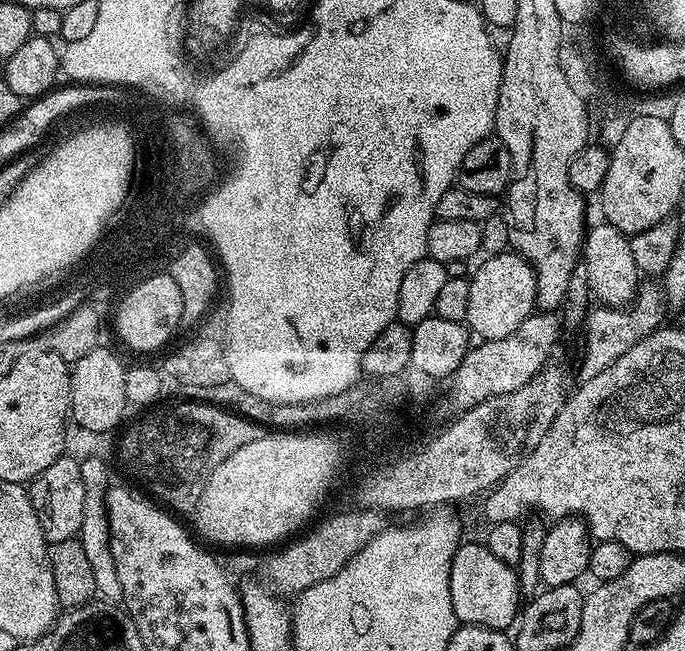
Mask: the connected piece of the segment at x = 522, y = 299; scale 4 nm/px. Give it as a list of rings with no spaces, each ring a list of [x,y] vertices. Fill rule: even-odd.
[[[509,250],[488,256],[475,266],[468,280],[470,303],[466,309],[466,324],[481,341],[505,338],[527,322],[536,308],[536,275],[519,252]]]

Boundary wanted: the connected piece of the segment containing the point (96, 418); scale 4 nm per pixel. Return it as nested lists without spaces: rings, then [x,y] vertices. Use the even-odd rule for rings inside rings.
[[[97,346],[78,358],[75,364],[71,365],[70,371],[70,409],[71,419],[80,428],[88,432],[112,432],[116,427],[121,427],[120,419],[124,416],[124,408],[129,407],[126,398],[126,367],[110,349],[105,346]]]

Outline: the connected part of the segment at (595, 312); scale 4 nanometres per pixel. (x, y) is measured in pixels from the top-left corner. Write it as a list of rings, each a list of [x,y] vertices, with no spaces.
[[[656,282],[641,283],[635,299],[625,307],[593,307],[582,327],[584,361],[580,364],[581,377],[589,380],[594,378],[594,374],[602,374],[602,370],[606,370],[606,366],[614,366],[614,362],[618,362],[618,358],[622,358],[630,346],[661,327],[665,323],[664,308],[664,290]]]

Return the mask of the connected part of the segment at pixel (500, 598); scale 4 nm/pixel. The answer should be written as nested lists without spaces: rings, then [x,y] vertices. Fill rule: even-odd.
[[[461,543],[450,568],[450,598],[460,624],[511,629],[517,623],[518,613],[522,608],[517,569],[502,562],[502,558],[494,558],[494,554],[490,554],[483,543]]]

